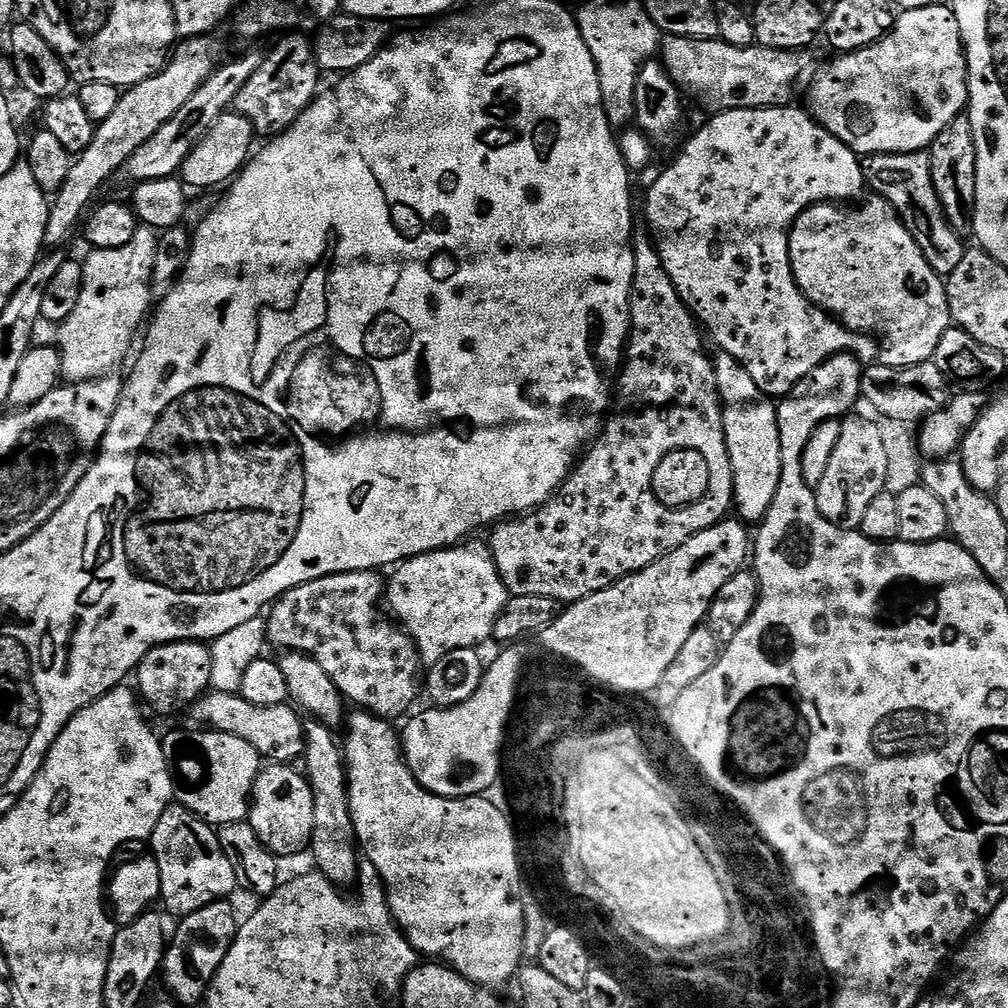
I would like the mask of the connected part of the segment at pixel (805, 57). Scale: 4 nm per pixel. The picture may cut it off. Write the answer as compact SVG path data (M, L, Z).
M670 36L663 41L662 63L670 78L685 93L688 92L704 108L709 108L709 113L729 112L739 108L773 108L787 105L798 84L805 78L809 79L814 72L814 60L809 51L782 51L770 47L752 45L749 48L730 46L719 38L715 40L691 40L681 36Z

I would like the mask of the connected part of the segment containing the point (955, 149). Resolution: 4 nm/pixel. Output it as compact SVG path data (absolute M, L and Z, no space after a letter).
M967 115L957 116L950 126L946 126L932 143L928 153L931 158L931 177L934 178L935 190L938 191L947 221L961 236L969 235L973 210L976 208L977 150L974 146L973 126Z

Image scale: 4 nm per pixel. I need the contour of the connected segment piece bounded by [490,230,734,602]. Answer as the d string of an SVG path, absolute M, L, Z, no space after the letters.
M644 230L637 231L632 238L632 249L634 250L634 282L632 283L632 297L630 298L632 331L628 333L628 346L622 367L614 380L614 411L605 419L600 435L579 457L576 467L564 479L564 485L556 491L554 496L551 496L536 511L502 520L491 529L490 547L496 563L496 573L502 578L502 582L513 596L543 594L545 598L554 598L561 602L584 600L588 596L606 590L611 584L617 584L622 578L626 578L630 574L641 572L642 569L650 566L656 560L661 560L665 554L673 552L675 548L682 546L690 538L694 538L694 534L698 534L725 519L733 507L732 467L730 466L730 454L724 433L724 410L718 394L718 382L716 381L716 371L712 365L712 356L710 352L704 349L705 337L702 335L701 325L682 302L674 282L670 282L670 274L666 274L666 266L662 266L662 258L658 254L651 235Z

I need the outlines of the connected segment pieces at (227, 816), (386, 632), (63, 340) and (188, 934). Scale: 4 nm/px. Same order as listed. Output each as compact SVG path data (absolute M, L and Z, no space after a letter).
M200 731L204 732L172 732L163 737L162 751L170 770L175 803L213 826L247 821L252 787L262 767L258 750L229 732Z
M376 570L330 574L326 578L306 582L291 588L271 605L266 616L267 643L277 644L280 650L304 652L307 656L313 656L322 670L330 674L334 686L338 686L340 695L349 705L356 704L352 706L373 716L400 716L416 700L416 679L419 676L421 679L422 661L412 637L386 615L382 607L385 596L385 577Z
M140 226L126 246L95 249L88 252L88 257L83 257L82 298L78 298L74 314L70 314L70 318L66 318L58 328L58 347L65 381L96 380L100 376L115 373L116 367L127 358L132 339L140 323L142 328L154 304L152 271L157 239L153 229Z
M219 900L210 906L202 906L194 914L183 917L176 928L176 933L171 933L164 949L164 963L162 965L162 980L168 987L167 995L175 1000L177 1005L196 1004L205 999L208 988L212 985L214 974L218 966L226 958L232 940L238 931L236 912L231 908L228 900Z

